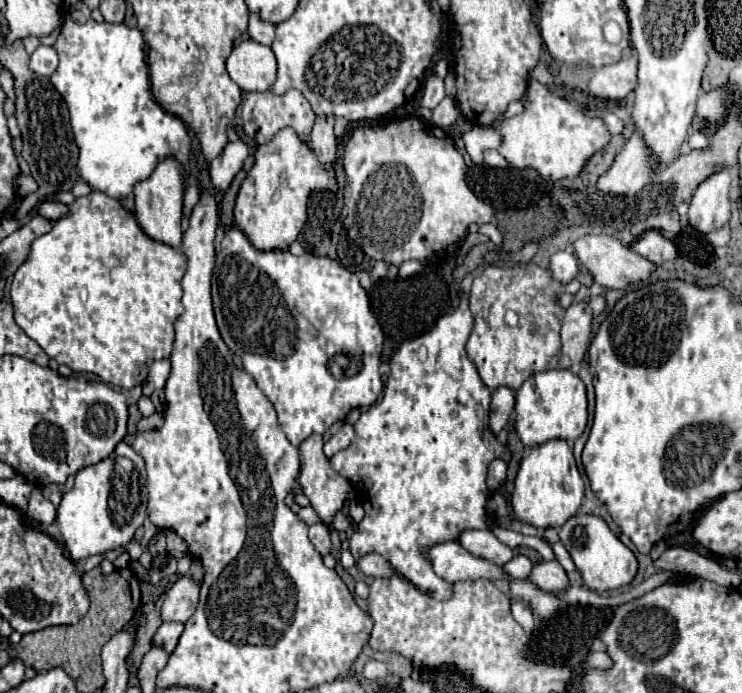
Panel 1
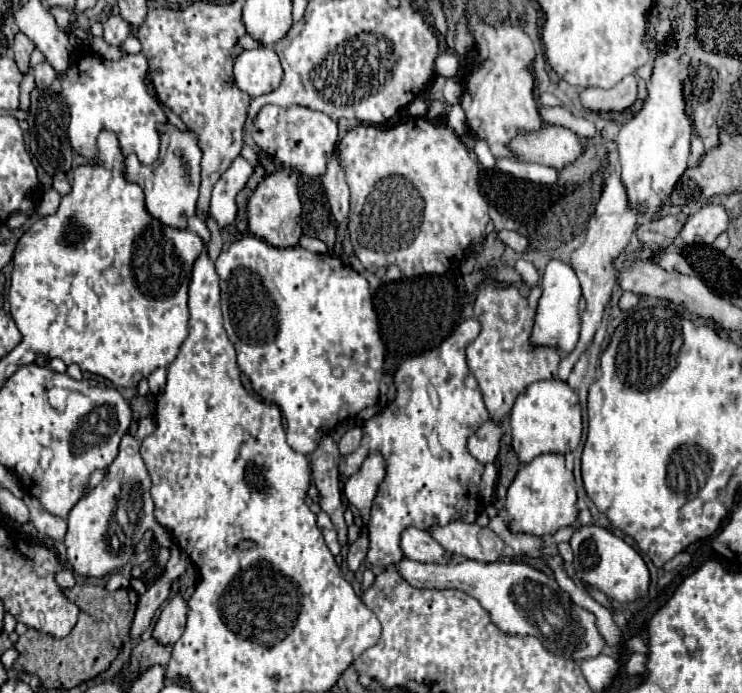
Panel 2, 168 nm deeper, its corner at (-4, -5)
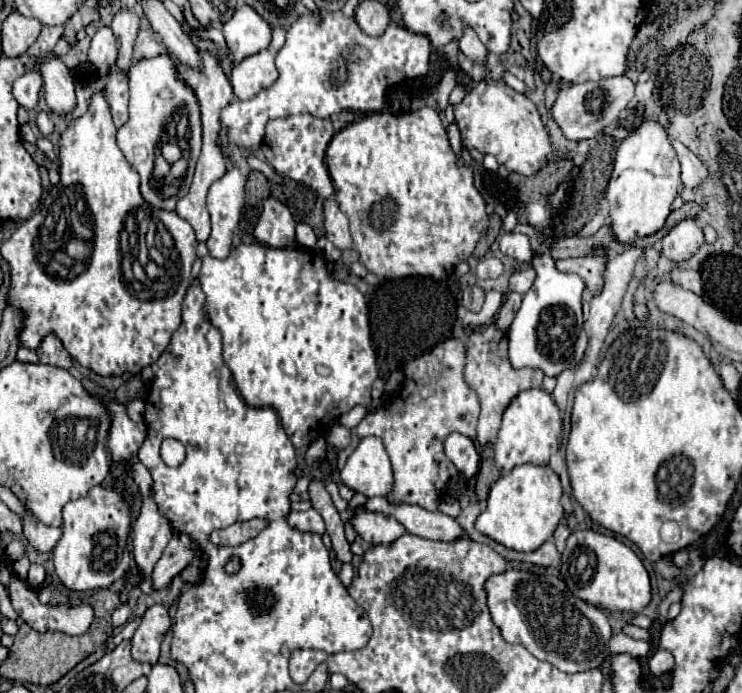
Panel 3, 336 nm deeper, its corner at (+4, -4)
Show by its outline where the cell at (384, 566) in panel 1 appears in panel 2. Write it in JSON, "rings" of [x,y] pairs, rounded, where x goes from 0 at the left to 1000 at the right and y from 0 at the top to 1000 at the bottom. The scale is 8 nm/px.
{"rings":[[[543,805],[532,814],[538,831],[565,851],[624,851],[643,863],[648,874],[662,886],[664,898],[683,915],[713,915],[724,918],[732,932],[759,949],[788,952],[813,941],[815,924],[802,906],[802,889],[767,866],[761,854],[753,851],[745,834],[721,823],[705,811],[664,811],[648,814],[640,808],[613,808],[608,814],[567,814]]]}

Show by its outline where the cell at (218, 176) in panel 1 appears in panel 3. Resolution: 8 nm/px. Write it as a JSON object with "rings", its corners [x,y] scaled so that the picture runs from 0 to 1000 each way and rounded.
{"rings":[[[319,241],[306,244],[306,250],[292,258],[279,281],[279,302],[284,307],[287,333],[279,345],[282,368],[290,374],[306,371],[311,365],[314,333],[322,325],[325,302],[330,293],[330,255]]]}

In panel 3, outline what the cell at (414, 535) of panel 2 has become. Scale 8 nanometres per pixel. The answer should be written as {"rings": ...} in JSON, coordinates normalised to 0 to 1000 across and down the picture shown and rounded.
{"rings":[[[489,729],[481,732],[473,740],[470,755],[476,758],[476,763],[484,769],[484,775],[500,786],[524,786],[530,784],[538,772],[546,769],[543,758],[538,752],[532,752],[532,746],[527,743],[516,743],[516,740],[500,740],[497,734],[492,734]]]}

